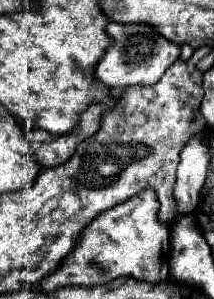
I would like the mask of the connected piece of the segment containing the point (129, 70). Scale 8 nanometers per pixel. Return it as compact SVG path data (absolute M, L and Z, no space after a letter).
M108 23L106 27L112 45L106 49L104 57L96 65L96 79L104 81L108 87L128 87L128 85L154 85L164 71L180 57L180 47L148 25L120 25Z

